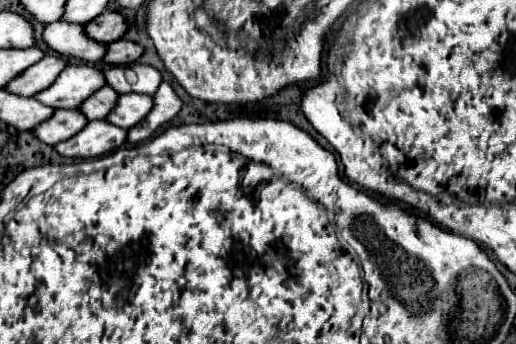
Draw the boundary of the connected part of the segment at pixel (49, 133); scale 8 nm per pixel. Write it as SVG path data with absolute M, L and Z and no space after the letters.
M56 110L56 114L50 120L42 122L40 126L34 128L34 134L42 142L54 146L54 144L64 142L64 140L72 138L74 134L78 134L86 124L88 124L88 120L80 110Z

